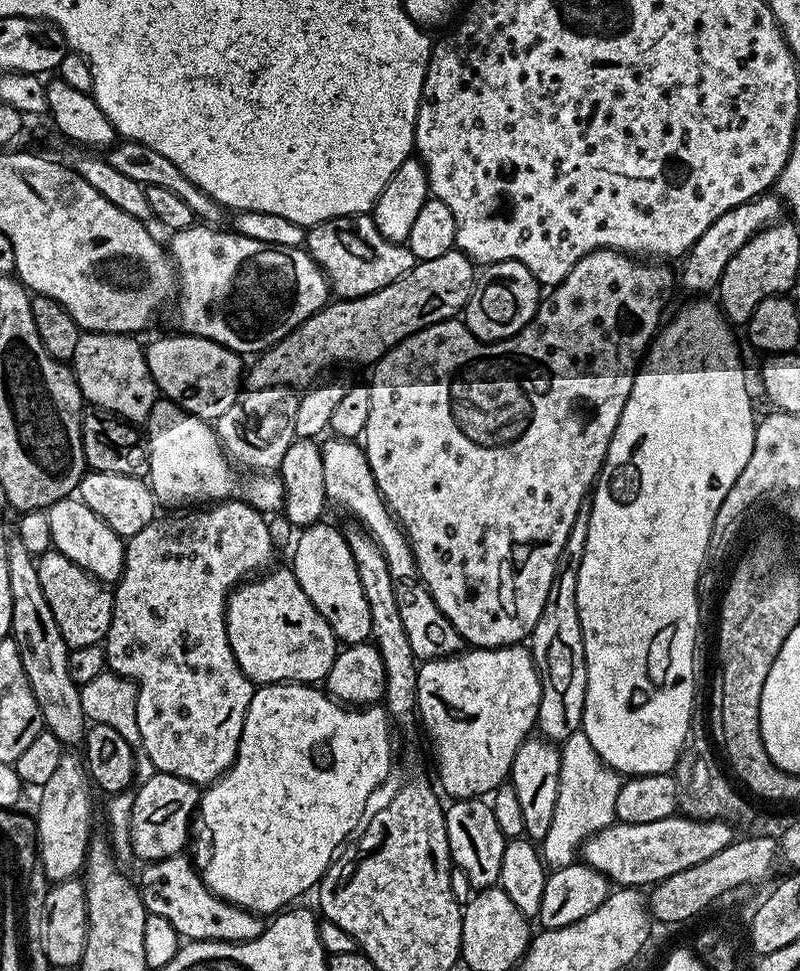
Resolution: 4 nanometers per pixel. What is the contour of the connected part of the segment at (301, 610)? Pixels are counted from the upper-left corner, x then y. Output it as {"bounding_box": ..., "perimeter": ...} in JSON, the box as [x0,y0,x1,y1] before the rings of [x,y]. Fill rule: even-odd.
{"bounding_box":[224,567,338,686],"perimeter":[[[291,567],[275,568],[228,593],[224,617],[230,650],[234,650],[238,666],[256,686],[289,682],[315,685],[327,681],[338,651],[336,635],[306,598],[306,590],[302,590]]]}

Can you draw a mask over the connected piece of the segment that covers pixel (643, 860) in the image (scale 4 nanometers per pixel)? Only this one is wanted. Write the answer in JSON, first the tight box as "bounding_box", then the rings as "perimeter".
{"bounding_box":[582,814,734,886],"perimeter":[[[677,814],[662,818],[658,822],[622,824],[614,822],[608,828],[591,836],[582,845],[583,863],[608,877],[616,886],[655,886],[660,881],[714,858],[734,839],[733,825],[726,820],[693,820],[692,817]]]}

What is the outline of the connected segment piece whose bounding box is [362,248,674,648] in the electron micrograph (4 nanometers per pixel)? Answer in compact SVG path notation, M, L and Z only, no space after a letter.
M599 248L590 254L586 254L586 258L582 258L576 263L574 270L570 270L570 274L566 274L566 278L562 278L562 282L555 285L549 291L552 293L549 296L547 293L541 299L539 306L536 307L534 318L518 334L514 334L505 340L485 342L477 338L468 329L467 324L459 319L443 320L418 330L414 335L405 338L400 344L389 348L387 354L381 360L376 361L371 369L371 372L373 371L372 380L370 379L368 384L368 389L370 390L370 418L366 418L366 430L362 437L362 447L366 458L370 462L370 470L374 474L374 482L378 486L380 497L388 506L388 511L396 517L400 527L404 530L405 536L408 538L408 543L412 546L412 556L416 559L416 569L420 572L420 579L424 587L427 588L428 593L434 598L438 610L442 610L442 614L446 614L446 618L450 618L450 622L456 627L460 637L469 645L478 648L505 648L507 644L518 644L527 641L531 637L534 626L538 622L538 614L542 614L542 606L546 606L546 594L550 594L550 582L554 578L554 570L556 569L558 558L566 546L566 538L570 538L570 530L578 518L578 510L585 507L586 497L591 493L595 485L596 477L600 474L600 467L604 465L604 459L610 446L610 438L618 426L618 418L622 414L622 406L626 406L626 398L630 398L630 390L634 386L637 367L641 363L646 349L651 345L658 329L661 327L662 321L665 319L664 307L668 304L668 295L672 292L672 284L674 288L674 272L671 272L668 268L663 268L660 264L663 263L645 262L643 259L630 256L626 252L618 252L614 248Z

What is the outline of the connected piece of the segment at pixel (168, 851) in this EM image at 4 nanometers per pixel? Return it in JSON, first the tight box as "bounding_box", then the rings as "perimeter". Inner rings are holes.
{"bounding_box":[130,772,198,862],"perimeter":[[[157,772],[139,787],[132,797],[134,810],[130,822],[130,838],[133,853],[137,857],[141,856],[144,862],[181,855],[185,851],[184,843],[188,840],[188,827],[192,820],[194,824],[194,813],[198,808],[197,785],[165,772]]]}

